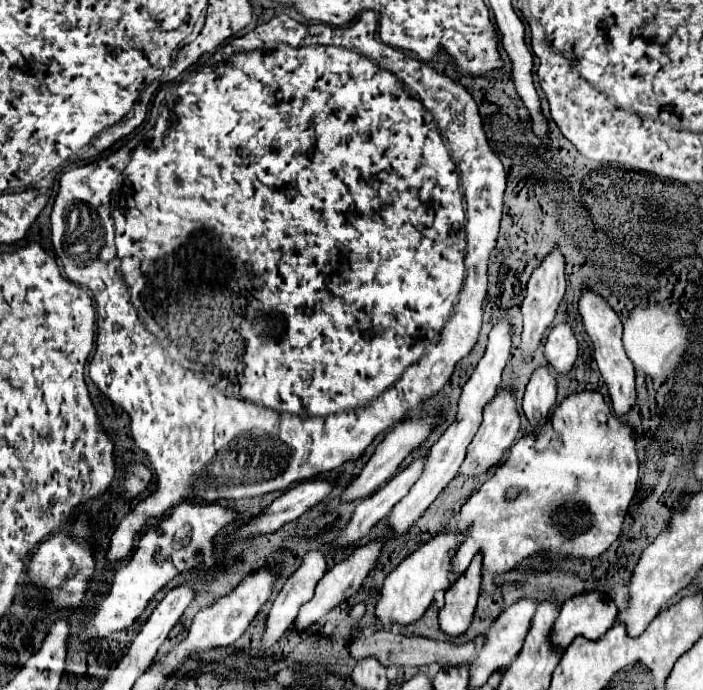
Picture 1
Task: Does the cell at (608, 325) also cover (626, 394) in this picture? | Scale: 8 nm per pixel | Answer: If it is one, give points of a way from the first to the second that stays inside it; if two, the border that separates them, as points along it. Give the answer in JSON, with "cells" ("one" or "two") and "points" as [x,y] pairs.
{"cells":"one","points":[[627,393]]}

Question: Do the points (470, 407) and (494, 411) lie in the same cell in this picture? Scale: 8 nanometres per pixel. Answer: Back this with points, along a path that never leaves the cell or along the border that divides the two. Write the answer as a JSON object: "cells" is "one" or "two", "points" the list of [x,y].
{"cells":"two","points":[[457,477],[457,472],[465,461],[467,448],[481,425],[483,410],[498,391]]}

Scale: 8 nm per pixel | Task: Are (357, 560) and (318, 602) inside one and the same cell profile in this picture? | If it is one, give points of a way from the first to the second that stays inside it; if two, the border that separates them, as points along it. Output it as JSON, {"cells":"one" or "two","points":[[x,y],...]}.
{"cells":"one","points":[[343,584]]}

